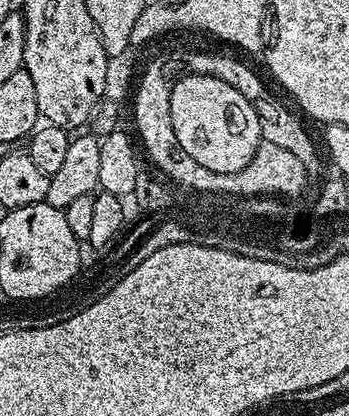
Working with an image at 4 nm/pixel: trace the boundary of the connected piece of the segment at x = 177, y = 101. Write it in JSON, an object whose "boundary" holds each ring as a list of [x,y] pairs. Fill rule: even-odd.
{"boundary":[[[197,74],[179,77],[170,89],[170,113],[176,142],[180,142],[182,150],[200,162],[200,166],[208,166],[208,170],[216,170],[216,174],[244,170],[244,166],[259,155],[263,143],[260,118],[252,102],[248,102],[236,86],[228,86],[228,82],[220,82],[220,78]]]}

